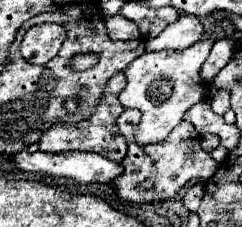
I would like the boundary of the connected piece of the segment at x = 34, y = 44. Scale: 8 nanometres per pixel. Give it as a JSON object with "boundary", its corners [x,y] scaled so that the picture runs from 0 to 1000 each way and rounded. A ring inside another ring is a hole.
{"boundary":[[[165,106],[107,141],[83,229],[91,247],[132,282],[190,282],[207,256],[223,256],[264,185],[264,123],[248,106]]]}

